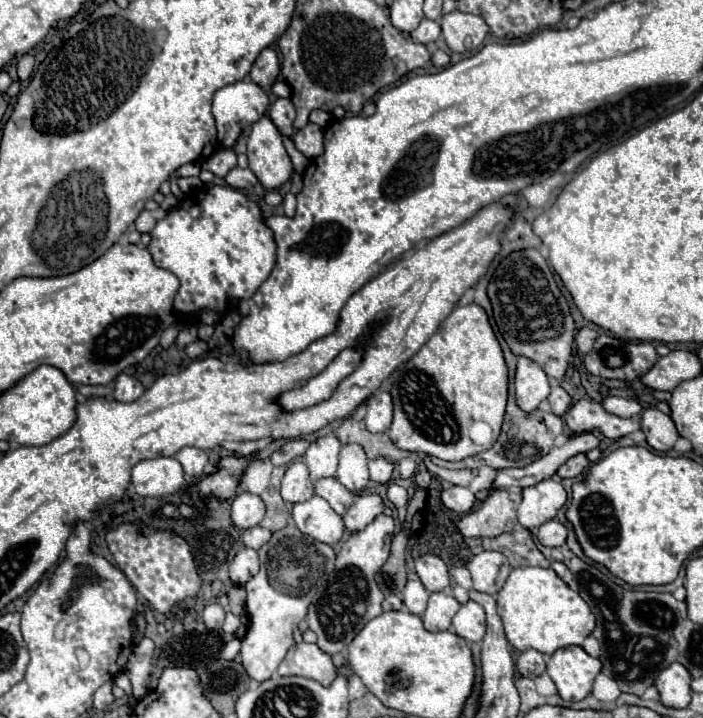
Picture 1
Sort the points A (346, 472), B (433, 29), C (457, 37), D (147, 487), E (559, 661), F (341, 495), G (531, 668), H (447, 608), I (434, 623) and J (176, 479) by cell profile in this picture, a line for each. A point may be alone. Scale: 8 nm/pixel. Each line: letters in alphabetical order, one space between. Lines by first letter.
A
B
C
D J
E
F
G
H I

